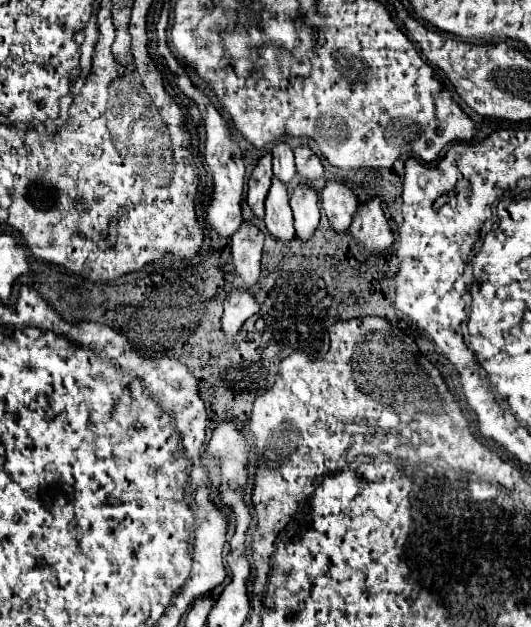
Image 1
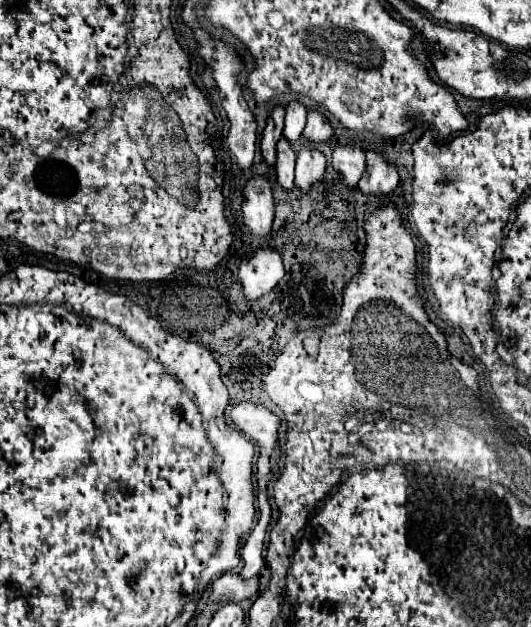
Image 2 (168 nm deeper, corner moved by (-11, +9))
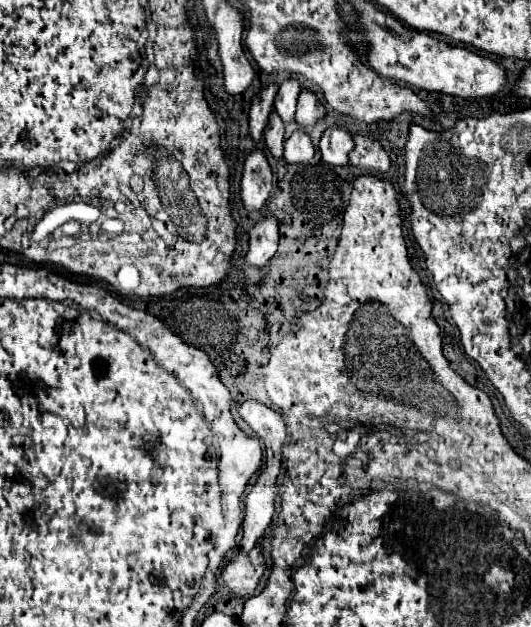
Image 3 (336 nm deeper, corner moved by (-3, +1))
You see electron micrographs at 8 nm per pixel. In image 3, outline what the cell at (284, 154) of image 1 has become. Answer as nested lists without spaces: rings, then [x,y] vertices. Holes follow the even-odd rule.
[[[283,80],[279,86],[279,92],[275,96],[275,112],[281,116],[285,126],[295,120],[295,106],[299,92],[301,88],[297,80]]]

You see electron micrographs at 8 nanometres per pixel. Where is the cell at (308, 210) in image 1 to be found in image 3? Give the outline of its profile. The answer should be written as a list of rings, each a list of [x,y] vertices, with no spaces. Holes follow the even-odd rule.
[[[303,130],[293,132],[291,138],[285,140],[285,160],[287,164],[295,166],[295,164],[309,164],[315,156],[315,148],[309,140],[309,134],[305,134]]]

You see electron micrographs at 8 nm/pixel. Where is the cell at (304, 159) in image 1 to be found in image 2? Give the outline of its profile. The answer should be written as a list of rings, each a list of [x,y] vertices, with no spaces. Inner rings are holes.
[[[309,110],[307,114],[307,126],[303,130],[303,138],[307,142],[329,142],[333,136],[331,122],[317,110]]]

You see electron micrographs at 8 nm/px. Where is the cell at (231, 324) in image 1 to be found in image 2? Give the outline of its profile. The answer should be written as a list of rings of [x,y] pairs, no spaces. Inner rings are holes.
[[[267,246],[255,250],[251,256],[243,258],[239,266],[239,280],[243,284],[243,292],[247,300],[255,300],[271,288],[285,276],[283,264],[281,264],[281,254],[277,248]]]

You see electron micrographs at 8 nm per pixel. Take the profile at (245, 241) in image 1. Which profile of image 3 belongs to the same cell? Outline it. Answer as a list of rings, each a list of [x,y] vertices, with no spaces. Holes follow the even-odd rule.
[[[255,148],[243,168],[241,178],[241,202],[247,214],[263,210],[271,196],[271,168],[261,148]]]

